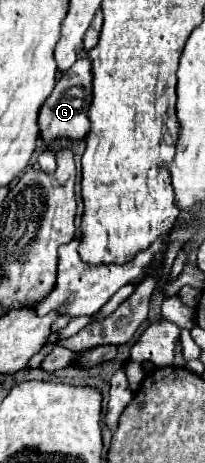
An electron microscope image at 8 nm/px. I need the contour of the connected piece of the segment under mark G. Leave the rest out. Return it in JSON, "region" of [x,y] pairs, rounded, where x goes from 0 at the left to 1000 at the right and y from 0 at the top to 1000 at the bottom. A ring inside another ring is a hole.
{"region":[[[380,127],[273,179],[254,205],[215,218],[215,227],[185,240],[185,287],[195,300],[224,309],[224,317],[254,313],[254,305],[322,300],[322,305],[390,305],[429,287],[429,231],[449,214],[449,140],[420,127]]]}

